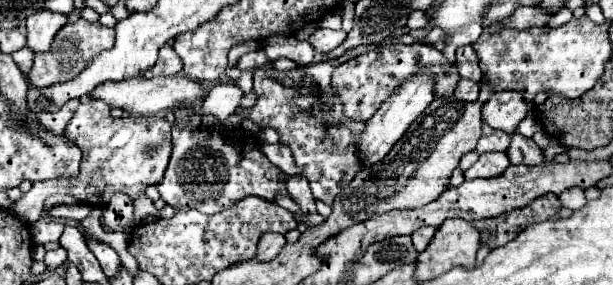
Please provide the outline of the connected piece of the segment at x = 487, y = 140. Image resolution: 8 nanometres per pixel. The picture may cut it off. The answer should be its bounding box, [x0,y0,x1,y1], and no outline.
[476,124,512,154]

